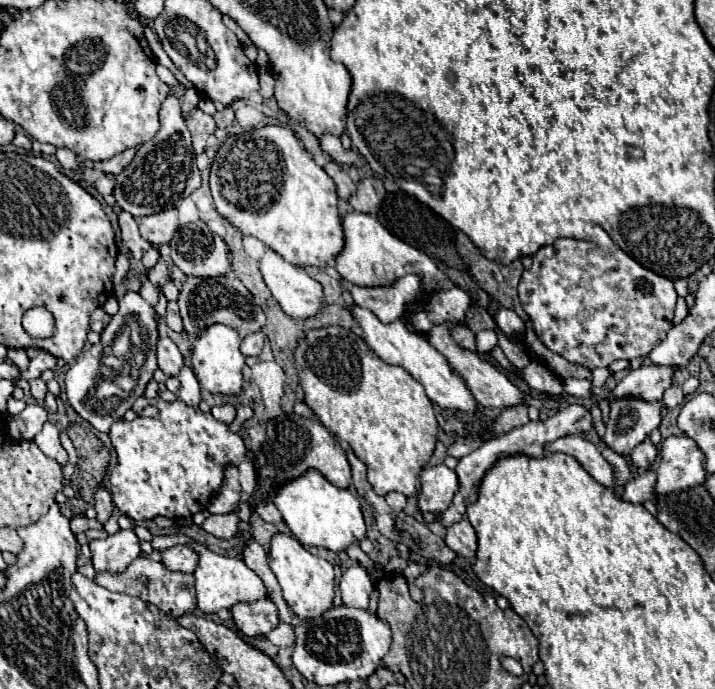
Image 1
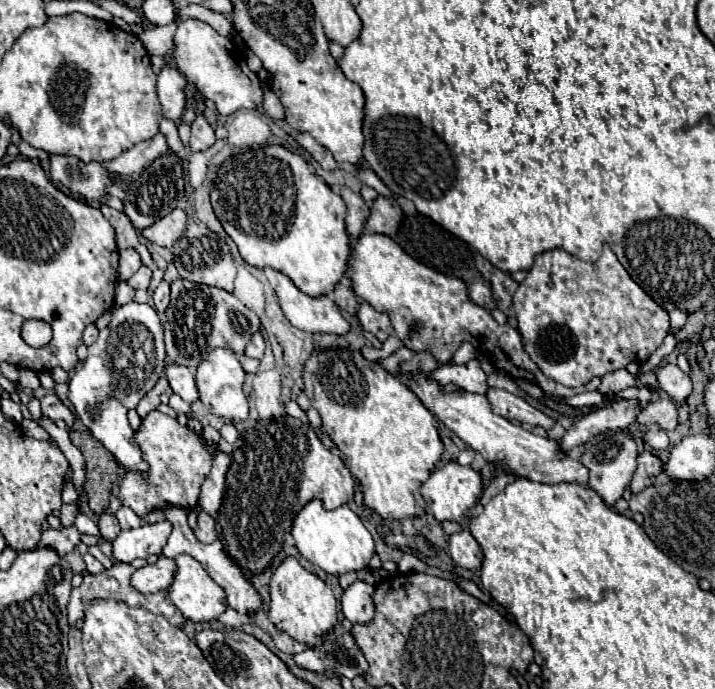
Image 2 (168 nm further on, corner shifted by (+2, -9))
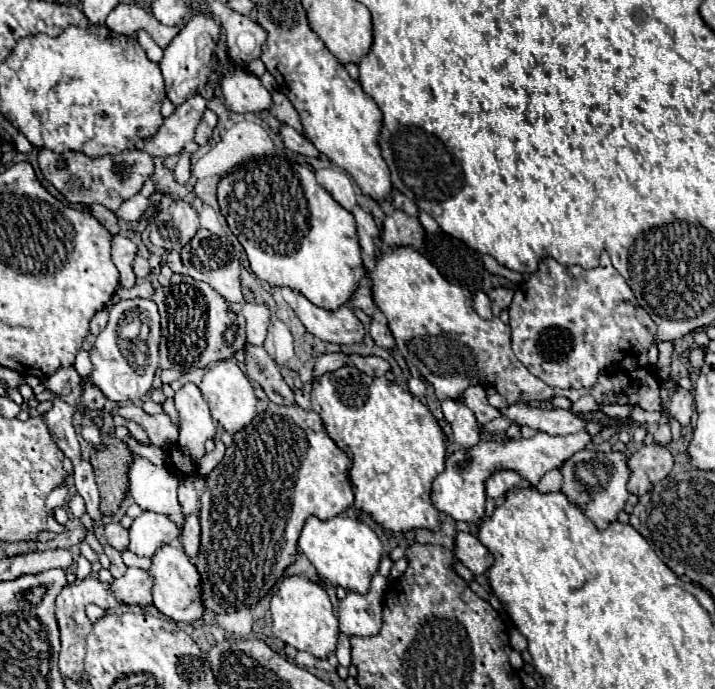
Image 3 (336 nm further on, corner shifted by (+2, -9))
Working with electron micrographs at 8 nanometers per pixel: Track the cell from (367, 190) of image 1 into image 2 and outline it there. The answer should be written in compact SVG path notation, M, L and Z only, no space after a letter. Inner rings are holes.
M378 196L370 208L370 216L364 222L366 232L378 232L394 236L402 218L402 210L394 198Z

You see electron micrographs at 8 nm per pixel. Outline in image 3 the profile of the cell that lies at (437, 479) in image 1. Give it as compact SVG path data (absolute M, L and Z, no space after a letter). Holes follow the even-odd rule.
M588 422L586 432L576 432L568 436L550 436L546 432L538 432L534 438L516 438L516 440L502 440L502 442L480 442L468 450L458 450L446 460L446 470L434 480L432 484L432 504L440 510L450 514L454 520L462 520L468 524L478 524L484 516L486 504L486 480L498 470L514 470L518 472L530 486L536 486L538 480L554 470L560 468L574 452L582 450L592 436L602 430L602 424Z

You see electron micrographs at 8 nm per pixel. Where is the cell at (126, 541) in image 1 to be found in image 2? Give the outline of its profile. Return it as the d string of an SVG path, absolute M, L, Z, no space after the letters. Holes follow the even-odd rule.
M158 522L144 528L124 530L112 542L112 556L116 562L132 562L136 558L148 558L150 554L160 554L172 532L172 524Z

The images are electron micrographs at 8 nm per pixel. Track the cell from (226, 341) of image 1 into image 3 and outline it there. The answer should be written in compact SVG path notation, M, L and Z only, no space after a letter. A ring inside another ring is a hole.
M222 360L222 362L212 364L208 368L208 374L204 376L204 380L200 384L200 392L202 392L204 400L210 406L212 418L228 434L236 434L238 430L242 430L244 426L248 426L254 420L254 416L256 416L258 398L254 396L254 388L252 388L250 380L244 376L244 372L238 368L238 364L234 360Z

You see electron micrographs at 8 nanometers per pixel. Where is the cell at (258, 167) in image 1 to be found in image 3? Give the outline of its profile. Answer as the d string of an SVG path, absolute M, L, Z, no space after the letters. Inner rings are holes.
M278 156L248 160L220 180L218 202L260 280L298 290L326 310L338 310L352 298L366 274L356 222L316 182L310 168Z

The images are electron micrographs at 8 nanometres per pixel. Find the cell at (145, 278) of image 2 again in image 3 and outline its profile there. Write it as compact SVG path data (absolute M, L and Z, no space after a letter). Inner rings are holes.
M136 256L136 260L134 260L134 274L136 274L136 278L138 278L138 280L148 278L148 274L150 274L150 264L148 264L148 260L146 260L146 258Z

